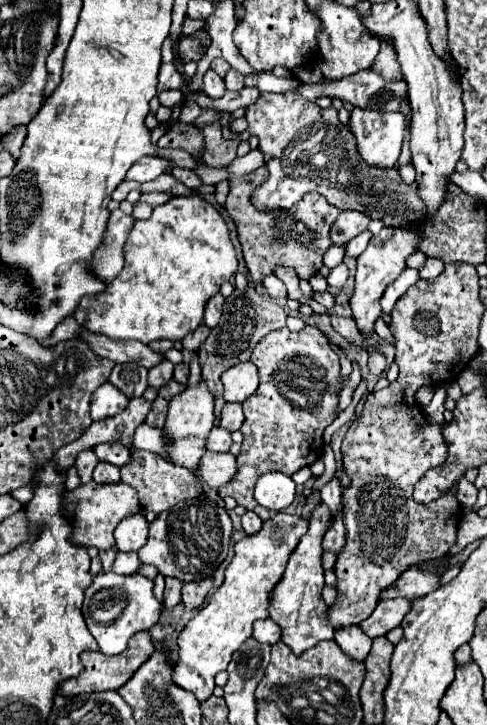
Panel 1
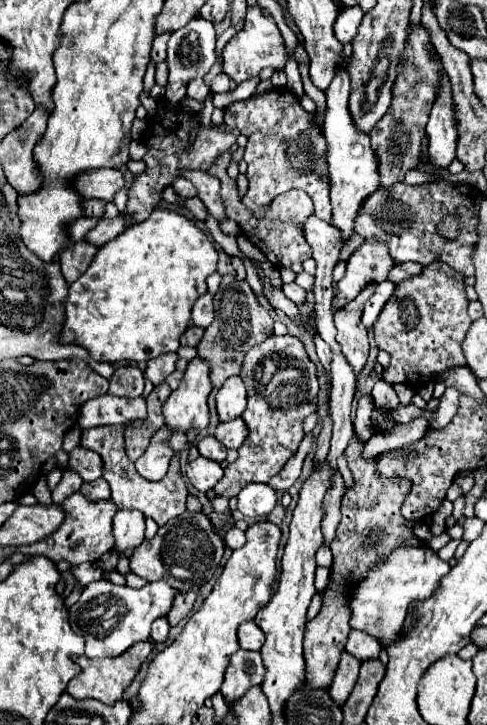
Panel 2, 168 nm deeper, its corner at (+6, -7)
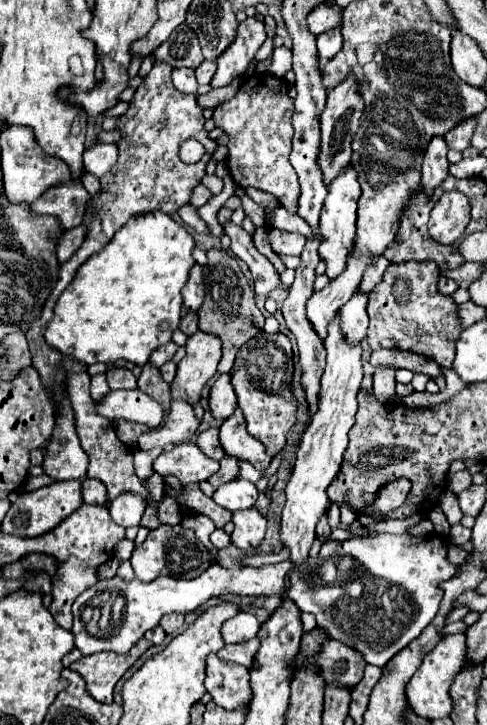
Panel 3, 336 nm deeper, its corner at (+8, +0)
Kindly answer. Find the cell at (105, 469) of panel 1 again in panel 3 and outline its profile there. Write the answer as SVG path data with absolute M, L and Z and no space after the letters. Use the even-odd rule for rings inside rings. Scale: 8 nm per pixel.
M92 478L82 480L82 496L86 504L108 506L108 492L106 486L100 484L100 480L92 480Z

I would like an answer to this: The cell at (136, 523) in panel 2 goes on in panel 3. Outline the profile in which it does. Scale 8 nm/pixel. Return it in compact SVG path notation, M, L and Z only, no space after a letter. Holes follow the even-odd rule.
M124 494L116 498L116 502L110 502L110 516L116 524L128 528L128 526L138 526L140 518L144 514L146 502L140 498L140 494Z

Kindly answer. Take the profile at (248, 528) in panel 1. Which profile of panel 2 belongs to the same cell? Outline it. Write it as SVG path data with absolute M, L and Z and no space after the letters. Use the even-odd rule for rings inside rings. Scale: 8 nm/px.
M232 527L232 529L228 531L226 539L224 539L224 545L230 547L230 549L238 549L238 547L242 547L244 543L246 543L246 533L244 533L242 529L238 529L238 527Z

